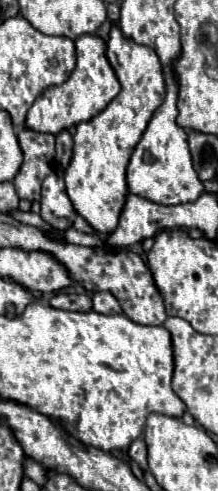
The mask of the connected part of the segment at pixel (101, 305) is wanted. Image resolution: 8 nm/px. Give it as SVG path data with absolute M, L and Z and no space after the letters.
M105 291L105 293L95 293L91 299L93 299L93 309L95 309L97 313L113 315L113 313L119 313L119 311L121 311L117 299L115 299L111 293L107 293L107 291Z

